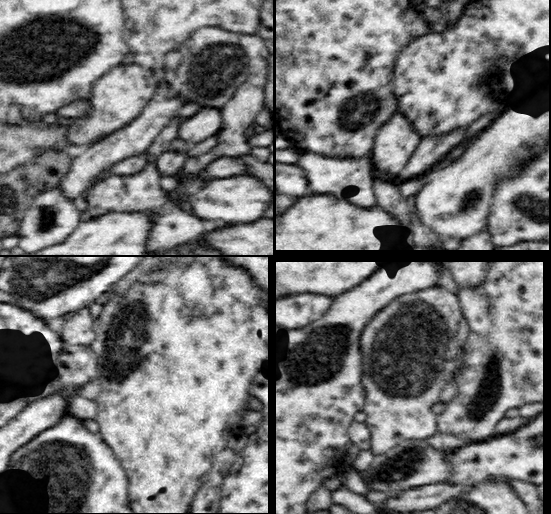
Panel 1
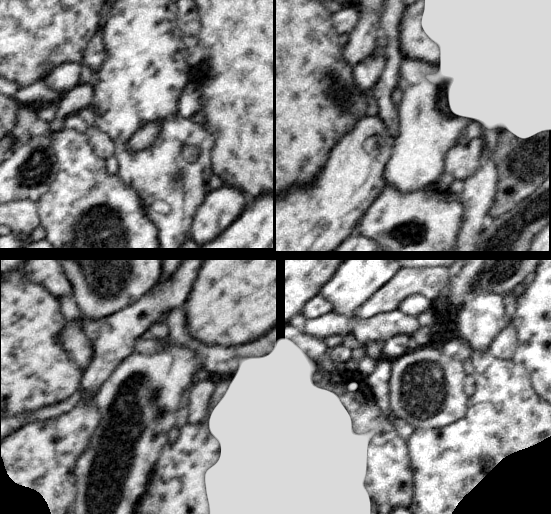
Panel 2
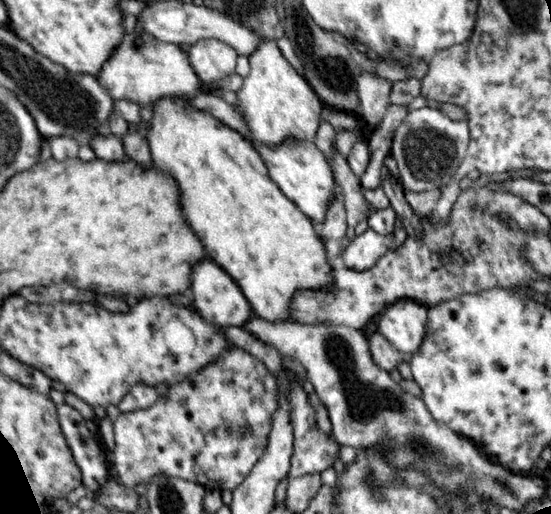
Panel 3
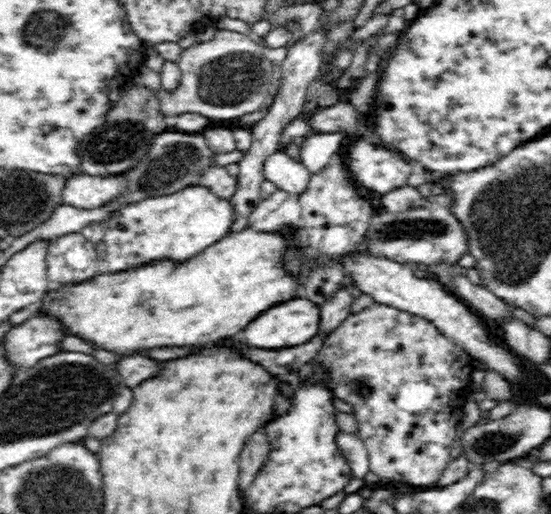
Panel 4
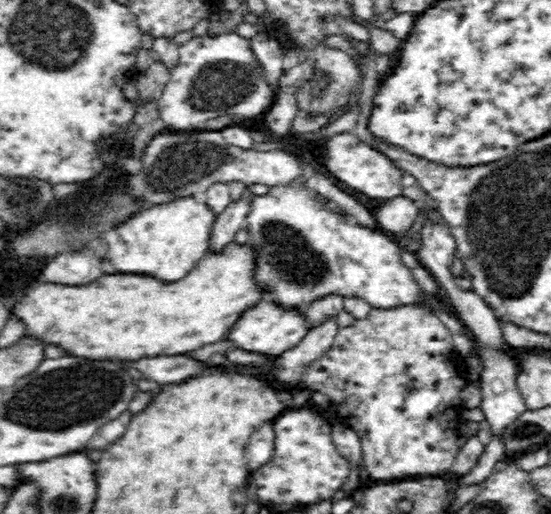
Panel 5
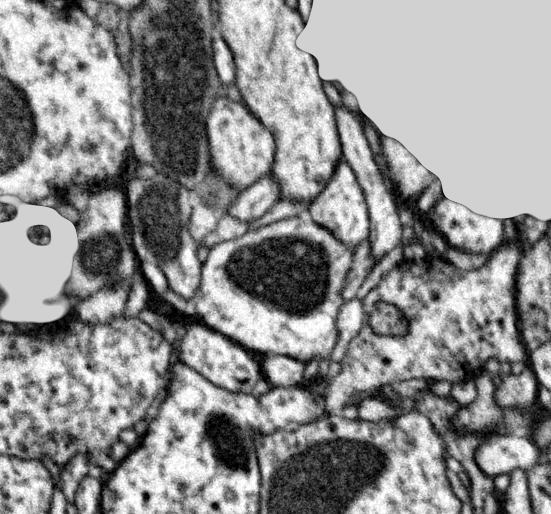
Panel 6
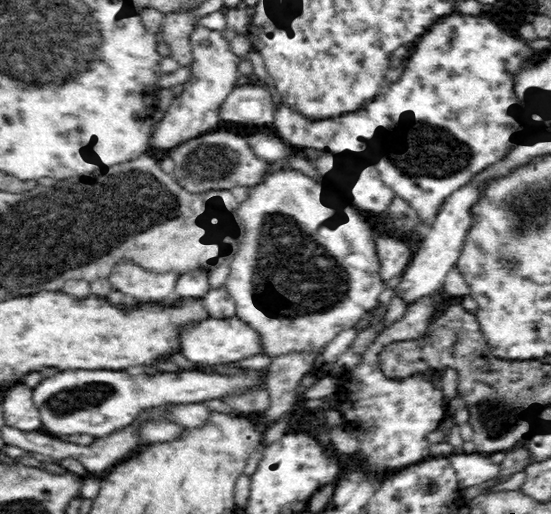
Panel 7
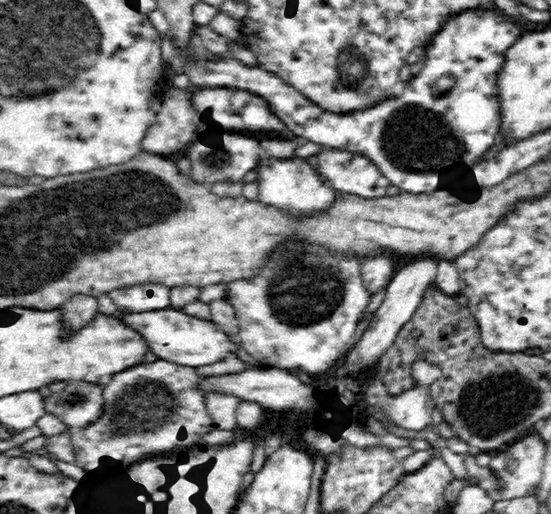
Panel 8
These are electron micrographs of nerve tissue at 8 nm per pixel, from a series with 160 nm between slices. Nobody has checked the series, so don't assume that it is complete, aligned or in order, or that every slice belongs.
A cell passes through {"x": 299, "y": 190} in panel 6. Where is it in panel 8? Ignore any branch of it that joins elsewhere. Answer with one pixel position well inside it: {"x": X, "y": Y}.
{"x": 19, "y": 352}

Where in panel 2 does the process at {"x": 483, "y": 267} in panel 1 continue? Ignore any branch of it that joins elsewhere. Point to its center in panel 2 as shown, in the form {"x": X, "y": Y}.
{"x": 78, "y": 349}

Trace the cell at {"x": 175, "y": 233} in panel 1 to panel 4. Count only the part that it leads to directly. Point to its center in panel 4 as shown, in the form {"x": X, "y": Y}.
{"x": 82, "y": 191}

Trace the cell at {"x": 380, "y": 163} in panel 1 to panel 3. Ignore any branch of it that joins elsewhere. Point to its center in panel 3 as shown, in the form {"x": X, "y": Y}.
{"x": 402, "y": 325}

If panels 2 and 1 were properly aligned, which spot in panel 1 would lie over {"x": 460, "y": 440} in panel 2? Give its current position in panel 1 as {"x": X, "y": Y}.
{"x": 219, "y": 10}

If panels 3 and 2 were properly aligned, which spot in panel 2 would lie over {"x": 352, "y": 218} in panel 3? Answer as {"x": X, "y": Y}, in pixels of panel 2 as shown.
{"x": 341, "y": 319}

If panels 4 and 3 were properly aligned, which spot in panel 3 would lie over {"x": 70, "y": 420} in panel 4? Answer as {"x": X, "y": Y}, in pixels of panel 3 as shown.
{"x": 50, "y": 125}

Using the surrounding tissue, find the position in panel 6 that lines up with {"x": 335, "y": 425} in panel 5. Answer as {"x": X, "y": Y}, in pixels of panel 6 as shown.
{"x": 447, "y": 255}

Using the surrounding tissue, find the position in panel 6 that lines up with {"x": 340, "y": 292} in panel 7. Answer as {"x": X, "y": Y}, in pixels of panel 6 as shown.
{"x": 322, "y": 303}

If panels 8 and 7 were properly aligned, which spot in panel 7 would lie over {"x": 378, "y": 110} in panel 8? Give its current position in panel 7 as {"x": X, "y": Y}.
{"x": 371, "y": 114}

